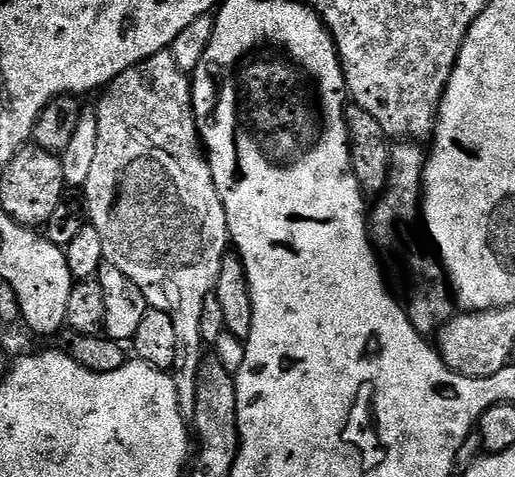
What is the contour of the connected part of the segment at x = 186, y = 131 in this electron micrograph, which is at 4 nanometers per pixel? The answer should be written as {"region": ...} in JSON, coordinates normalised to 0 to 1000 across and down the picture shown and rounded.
{"region":[[[328,105],[276,126],[216,170],[200,197],[208,199],[186,222],[186,329],[163,394],[163,442],[173,474],[194,488],[204,549],[225,556],[233,572],[256,581],[272,614],[280,614],[285,637],[326,656],[334,681],[342,681],[342,757],[334,792],[350,866],[363,883],[375,881],[381,866],[381,799],[396,751],[388,656],[396,650],[396,631],[416,616],[427,556],[449,516],[435,430],[427,405],[419,405],[419,379],[412,379],[412,354],[400,335],[392,289],[384,285],[384,256],[377,252],[369,170],[371,159],[350,145]]]}

